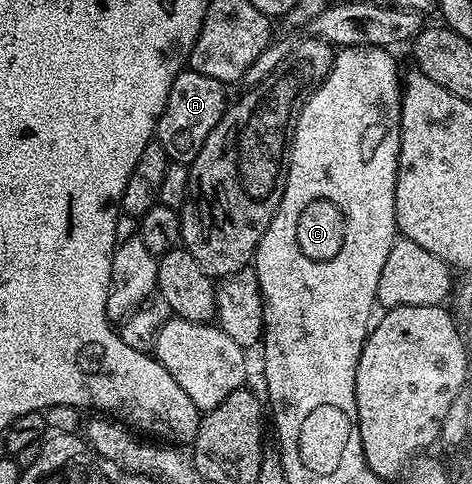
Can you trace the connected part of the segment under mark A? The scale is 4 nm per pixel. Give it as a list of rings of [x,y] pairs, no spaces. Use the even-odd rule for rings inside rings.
[[[189,67],[176,75],[176,83],[172,83],[172,91],[168,91],[168,103],[164,103],[164,111],[160,115],[156,130],[156,140],[160,147],[164,147],[171,162],[189,166],[190,162],[196,159],[196,155],[200,155],[204,139],[212,135],[216,123],[220,123],[220,119],[226,114],[226,89],[223,82],[208,75],[200,75]]]

